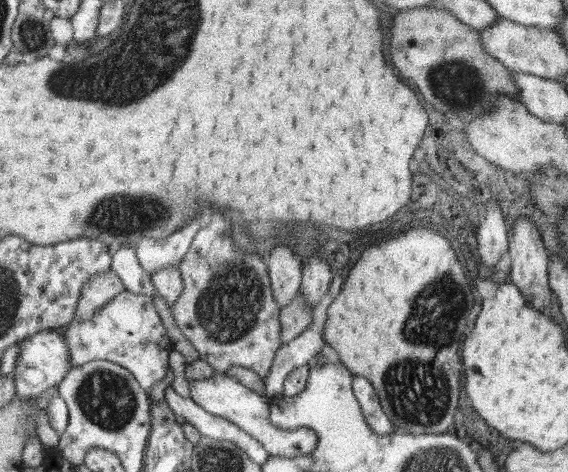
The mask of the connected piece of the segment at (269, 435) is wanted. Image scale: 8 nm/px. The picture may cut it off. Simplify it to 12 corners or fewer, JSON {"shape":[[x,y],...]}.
{"shape":[[228,373],[192,380],[206,411],[256,436],[270,456],[304,456],[310,428],[282,430],[271,400]]}

